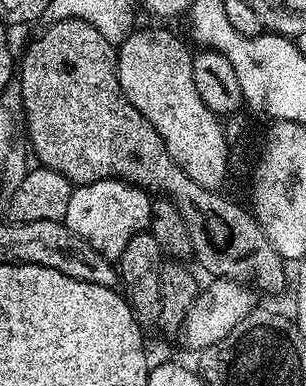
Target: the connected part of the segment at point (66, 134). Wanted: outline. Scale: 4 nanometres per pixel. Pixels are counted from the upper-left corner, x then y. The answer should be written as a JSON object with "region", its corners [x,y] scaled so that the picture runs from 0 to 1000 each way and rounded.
{"region":[[[225,47],[222,52],[183,52],[176,57],[157,60],[150,65],[157,73],[144,78],[141,85],[131,88],[127,96],[118,98],[114,106],[105,109],[101,117],[88,124],[88,137],[75,145],[75,168],[59,168],[56,176],[56,215],[62,220],[62,231],[69,233],[69,244],[75,246],[75,277],[69,282],[72,298],[88,298],[88,352],[95,360],[101,360],[101,373],[95,370],[98,391],[108,396],[111,412],[114,404],[131,427],[144,435],[157,435],[160,440],[186,440],[186,451],[199,451],[209,456],[216,466],[229,466],[235,479],[255,482],[265,477],[301,477],[304,472],[330,472],[333,466],[412,466],[415,474],[441,479],[448,487],[464,487],[477,492],[484,500],[493,503],[529,503],[542,516],[562,518],[562,523],[578,534],[578,544],[592,544],[592,565],[605,565],[605,585],[618,585],[618,617],[631,627],[631,674],[634,681],[650,681],[657,692],[667,694],[670,702],[680,705],[680,718],[690,720],[725,720],[732,725],[778,725],[784,736],[804,736],[817,741],[824,749],[843,751],[850,759],[859,756],[912,756],[922,751],[925,744],[938,736],[938,705],[931,697],[931,676],[925,676],[915,663],[908,663],[905,655],[892,648],[892,637],[879,627],[879,617],[866,617],[866,606],[853,596],[853,585],[843,580],[843,575],[833,570],[830,557],[804,536],[794,539],[781,528],[765,528],[755,518],[739,518],[735,510],[716,508],[729,505],[719,503],[712,495],[683,490],[683,487],[660,487],[657,482],[644,482],[644,472],[631,472],[631,461],[618,461],[605,451],[605,440],[592,440],[592,430],[578,430],[578,420],[565,420],[565,409],[552,399],[552,389],[539,378],[539,368],[526,358],[526,347],[513,347],[513,337],[507,329],[497,326],[497,321],[467,303],[461,295],[461,285],[448,285],[448,275],[435,275],[435,264],[422,264],[422,254],[408,254],[408,244],[395,233],[395,212],[389,210],[389,137],[382,132],[379,117],[356,111],[343,98],[330,98],[330,88],[317,80],[301,62],[291,57],[278,57],[275,52],[255,52],[252,47]]]}

